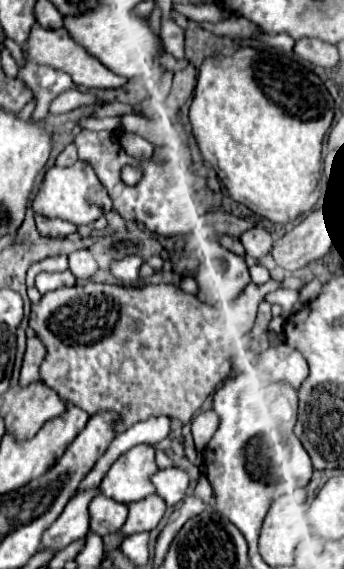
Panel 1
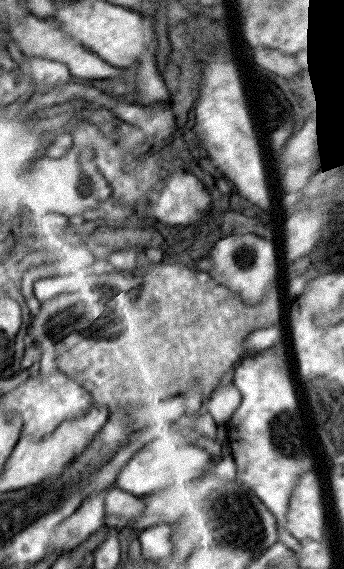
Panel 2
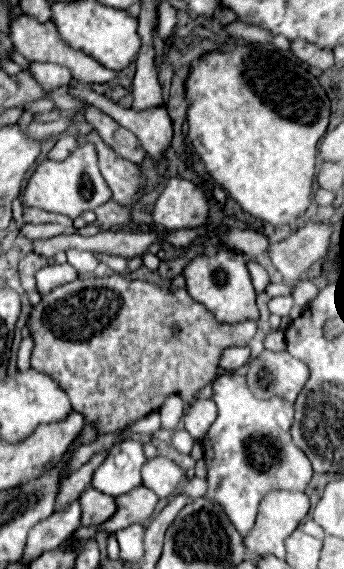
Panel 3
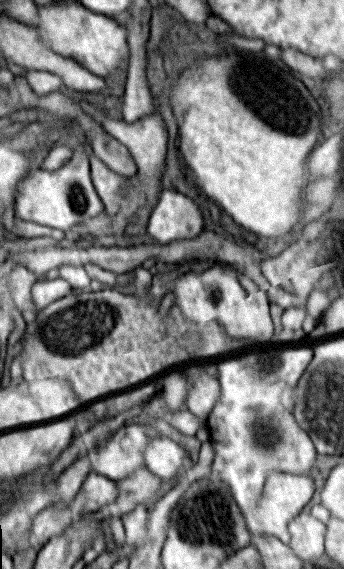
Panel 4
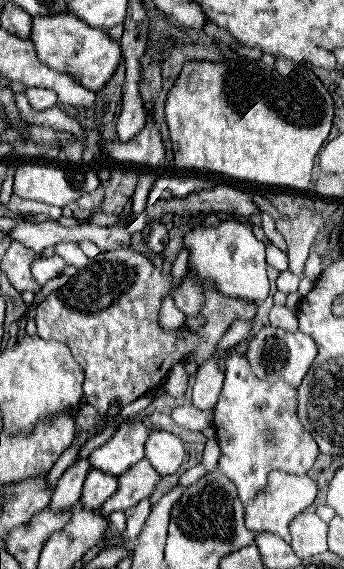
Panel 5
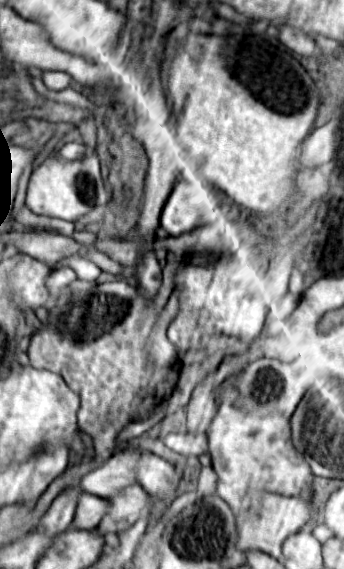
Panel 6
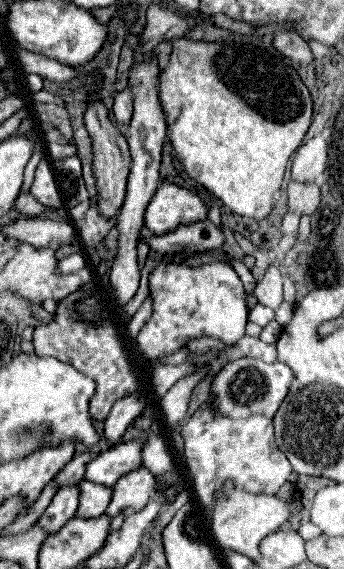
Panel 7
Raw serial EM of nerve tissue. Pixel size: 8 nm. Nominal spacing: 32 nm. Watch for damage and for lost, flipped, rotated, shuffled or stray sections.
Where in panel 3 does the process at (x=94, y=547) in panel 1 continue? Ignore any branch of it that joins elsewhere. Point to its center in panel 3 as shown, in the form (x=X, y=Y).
(x=89, y=559)

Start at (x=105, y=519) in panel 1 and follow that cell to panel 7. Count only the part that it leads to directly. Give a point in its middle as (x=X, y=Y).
(x=94, y=499)

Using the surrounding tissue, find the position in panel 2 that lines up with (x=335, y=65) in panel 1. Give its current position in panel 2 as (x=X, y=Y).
(x=297, y=76)

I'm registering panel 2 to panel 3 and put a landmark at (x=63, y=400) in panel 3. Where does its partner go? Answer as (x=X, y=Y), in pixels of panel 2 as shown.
(x=86, y=398)

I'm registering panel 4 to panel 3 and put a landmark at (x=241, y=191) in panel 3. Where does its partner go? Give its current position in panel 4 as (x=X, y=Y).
(x=234, y=204)

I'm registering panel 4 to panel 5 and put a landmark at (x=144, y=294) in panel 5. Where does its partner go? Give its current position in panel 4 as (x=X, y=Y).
(x=127, y=333)

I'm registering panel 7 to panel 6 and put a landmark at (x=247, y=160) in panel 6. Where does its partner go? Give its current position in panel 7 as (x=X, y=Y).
(x=243, y=169)

